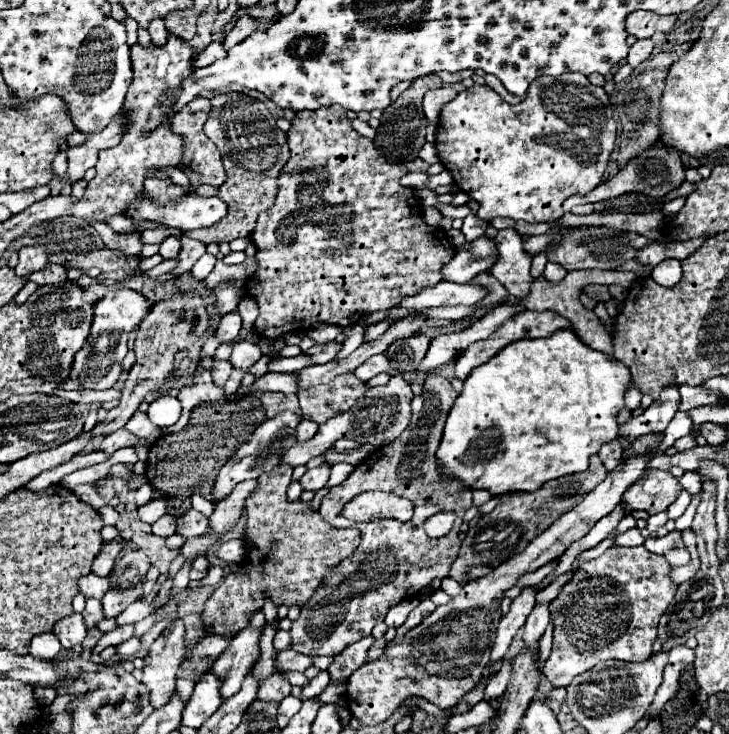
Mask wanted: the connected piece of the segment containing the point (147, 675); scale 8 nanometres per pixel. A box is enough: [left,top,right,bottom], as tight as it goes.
[143,619,187,709]

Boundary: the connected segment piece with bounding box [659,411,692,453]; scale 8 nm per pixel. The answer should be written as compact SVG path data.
M678 411L671 423L664 431L664 439L659 446L659 451L665 453L665 451L672 447L677 439L691 434L692 421L687 412Z

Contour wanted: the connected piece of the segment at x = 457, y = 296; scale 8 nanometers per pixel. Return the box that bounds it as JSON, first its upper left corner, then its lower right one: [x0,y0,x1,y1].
[401,281,487,311]

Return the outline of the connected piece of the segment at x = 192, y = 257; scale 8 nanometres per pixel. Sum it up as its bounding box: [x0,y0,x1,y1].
[155,237,205,282]

